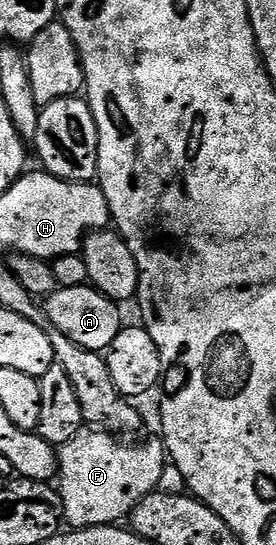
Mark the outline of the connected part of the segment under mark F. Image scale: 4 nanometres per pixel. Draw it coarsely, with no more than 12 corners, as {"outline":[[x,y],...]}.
{"outline":[[81,429],[59,448],[69,528],[127,520],[161,486],[159,438]]}

